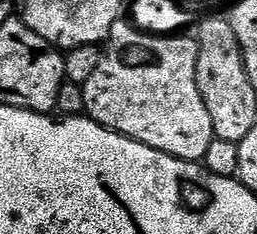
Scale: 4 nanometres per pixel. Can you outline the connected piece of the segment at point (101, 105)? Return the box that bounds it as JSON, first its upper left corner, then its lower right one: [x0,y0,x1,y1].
[83,21,214,163]

